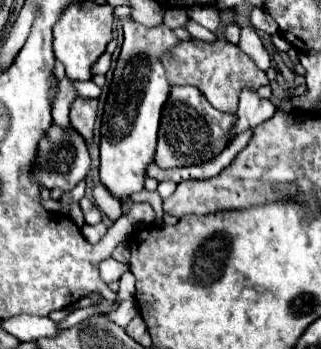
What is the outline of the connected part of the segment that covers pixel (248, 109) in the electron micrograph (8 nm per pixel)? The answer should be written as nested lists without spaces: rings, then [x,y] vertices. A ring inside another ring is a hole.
[[[241,92],[239,100],[239,110],[237,110],[237,120],[229,132],[229,140],[233,140],[237,134],[255,128],[263,120],[269,120],[275,114],[275,106],[271,100],[261,100],[257,92]]]

